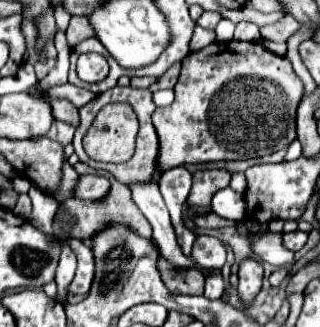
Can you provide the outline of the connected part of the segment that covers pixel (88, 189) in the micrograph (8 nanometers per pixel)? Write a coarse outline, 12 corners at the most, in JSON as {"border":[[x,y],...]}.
{"border":[[81,176],[77,198],[97,200],[109,190],[103,176]]}

